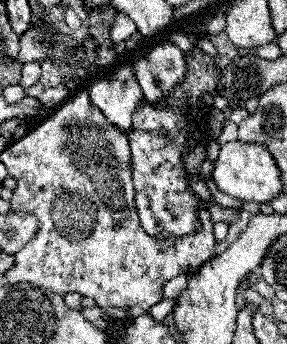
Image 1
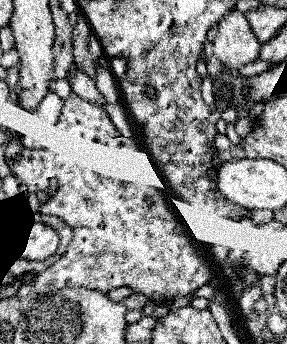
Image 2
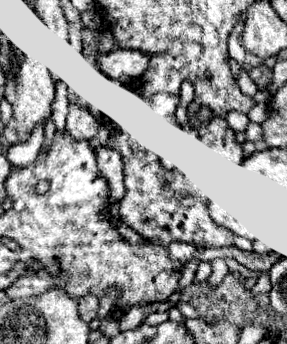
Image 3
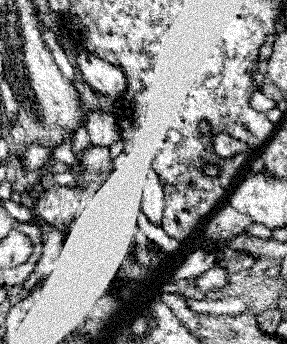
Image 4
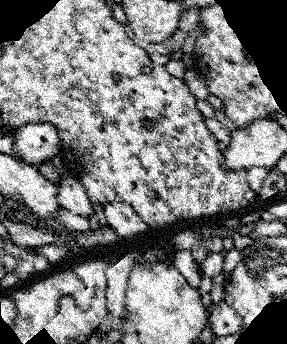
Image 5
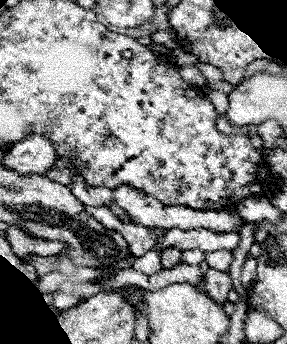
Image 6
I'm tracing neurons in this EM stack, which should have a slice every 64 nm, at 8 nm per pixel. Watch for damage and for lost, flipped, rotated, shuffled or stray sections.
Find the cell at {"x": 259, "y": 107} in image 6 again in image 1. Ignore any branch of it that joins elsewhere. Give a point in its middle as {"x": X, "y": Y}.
{"x": 242, "y": 169}

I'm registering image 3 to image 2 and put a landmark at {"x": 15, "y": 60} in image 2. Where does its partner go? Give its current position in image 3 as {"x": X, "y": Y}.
{"x": 7, "y": 80}

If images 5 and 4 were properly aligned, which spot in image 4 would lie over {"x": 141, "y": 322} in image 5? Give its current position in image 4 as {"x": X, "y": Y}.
{"x": 80, "y": 330}

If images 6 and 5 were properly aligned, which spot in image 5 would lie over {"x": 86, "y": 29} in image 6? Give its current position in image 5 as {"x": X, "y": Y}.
{"x": 110, "y": 36}

